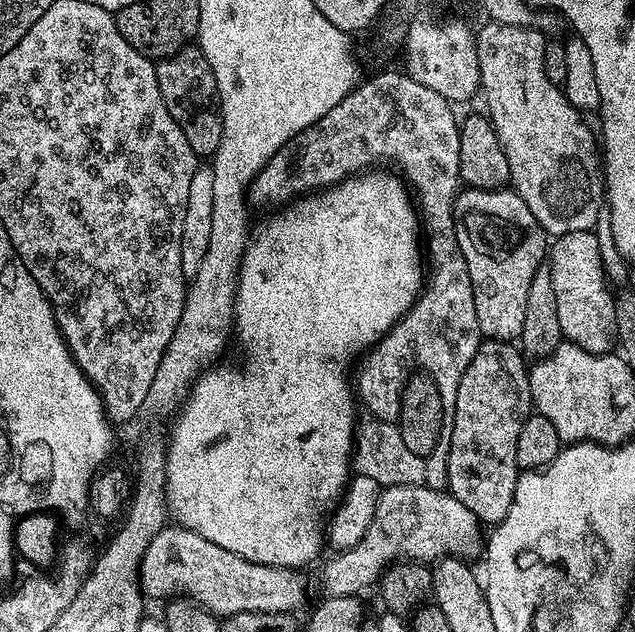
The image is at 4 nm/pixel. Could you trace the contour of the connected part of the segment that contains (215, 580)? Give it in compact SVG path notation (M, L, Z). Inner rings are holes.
M166 524L151 540L141 558L141 593L149 600L188 596L214 616L239 612L283 614L296 611L296 606L305 598L305 582L297 575L300 573L265 560L252 562L241 554L244 553L223 548L214 539L186 530L180 524Z

